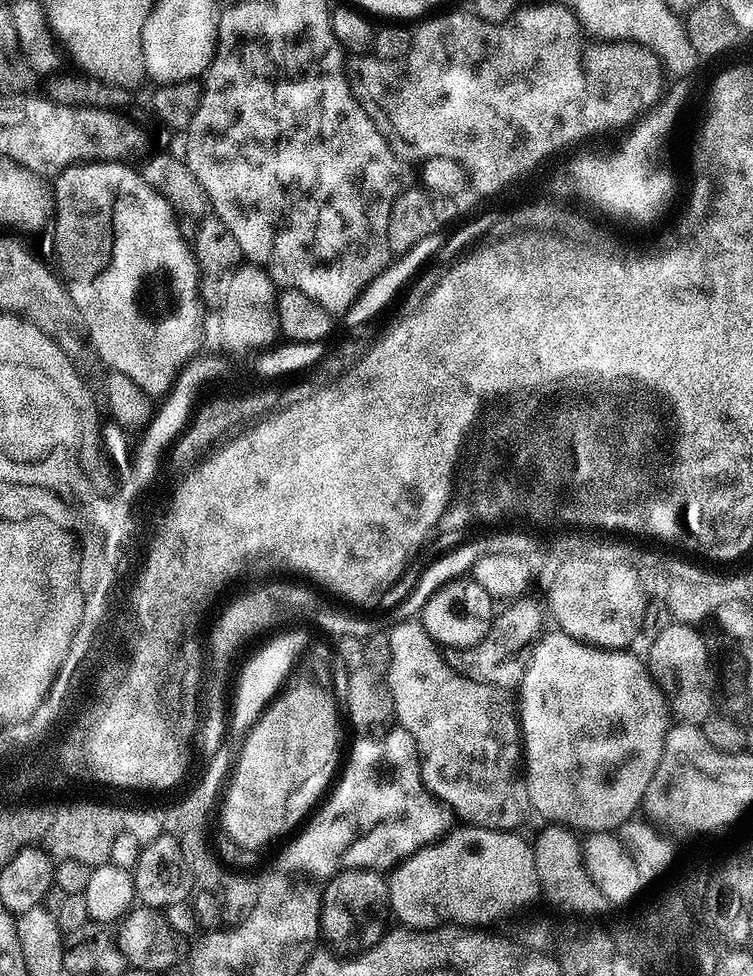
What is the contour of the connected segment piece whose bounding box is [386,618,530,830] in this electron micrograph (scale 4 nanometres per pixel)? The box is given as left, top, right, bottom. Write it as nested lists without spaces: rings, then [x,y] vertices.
[[[419,619],[403,620],[400,624],[391,625],[387,629],[387,634],[390,642],[390,662],[386,671],[388,689],[394,698],[394,710],[396,711],[399,727],[406,729],[416,743],[416,749],[420,755],[422,782],[442,803],[447,804],[449,809],[459,819],[460,816],[464,819],[461,821],[467,822],[469,825],[478,828],[498,828],[501,830],[519,829],[521,827],[519,824],[524,820],[524,811],[527,813],[530,805],[528,791],[525,790],[522,779],[522,737],[518,719],[518,704],[514,699],[513,693],[509,689],[499,688],[486,682],[474,682],[462,674],[458,674],[458,670],[454,670],[444,660],[444,652],[438,647],[436,641],[430,638],[430,634],[424,629]]]

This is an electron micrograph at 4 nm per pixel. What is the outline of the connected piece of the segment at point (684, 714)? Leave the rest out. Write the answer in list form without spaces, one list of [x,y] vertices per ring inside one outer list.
[[[668,624],[652,640],[646,655],[646,667],[652,681],[660,688],[671,715],[680,722],[702,722],[712,711],[714,704],[714,676],[710,671],[710,648],[704,645],[699,632],[688,624]]]

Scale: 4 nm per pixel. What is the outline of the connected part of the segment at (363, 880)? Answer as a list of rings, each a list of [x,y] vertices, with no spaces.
[[[352,868],[333,876],[323,888],[318,927],[323,943],[328,943],[325,945],[333,953],[359,954],[366,948],[373,948],[384,937],[384,923],[390,920],[388,881],[379,871]]]

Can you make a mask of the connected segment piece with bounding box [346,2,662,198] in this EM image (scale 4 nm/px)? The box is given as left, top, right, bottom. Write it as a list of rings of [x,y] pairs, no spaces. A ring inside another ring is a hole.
[[[559,2],[532,4],[529,8],[517,7],[516,13],[501,24],[486,22],[476,15],[475,11],[467,11],[441,11],[436,14],[441,14],[441,16],[433,15],[431,18],[421,19],[415,25],[412,33],[410,50],[401,60],[383,60],[374,54],[349,55],[346,60],[346,77],[358,106],[362,106],[362,110],[366,110],[366,114],[370,114],[370,122],[374,122],[374,126],[378,126],[382,138],[386,138],[386,142],[392,147],[396,156],[405,162],[411,162],[411,160],[423,162],[430,158],[467,160],[472,164],[472,168],[476,168],[476,186],[472,192],[480,188],[480,198],[495,197],[502,190],[500,184],[504,184],[504,180],[508,180],[508,176],[516,176],[516,172],[524,172],[524,168],[528,168],[528,164],[536,164],[536,160],[540,160],[540,156],[544,156],[544,152],[548,152],[548,148],[552,148],[552,144],[572,146],[583,141],[580,139],[584,135],[592,136],[595,132],[615,129],[617,125],[612,121],[612,100],[630,100],[630,98],[638,98],[638,96],[644,98],[644,82],[652,82],[652,80],[662,82],[662,66],[652,55],[652,52],[631,42],[597,42],[591,38],[585,39],[574,14]]]

